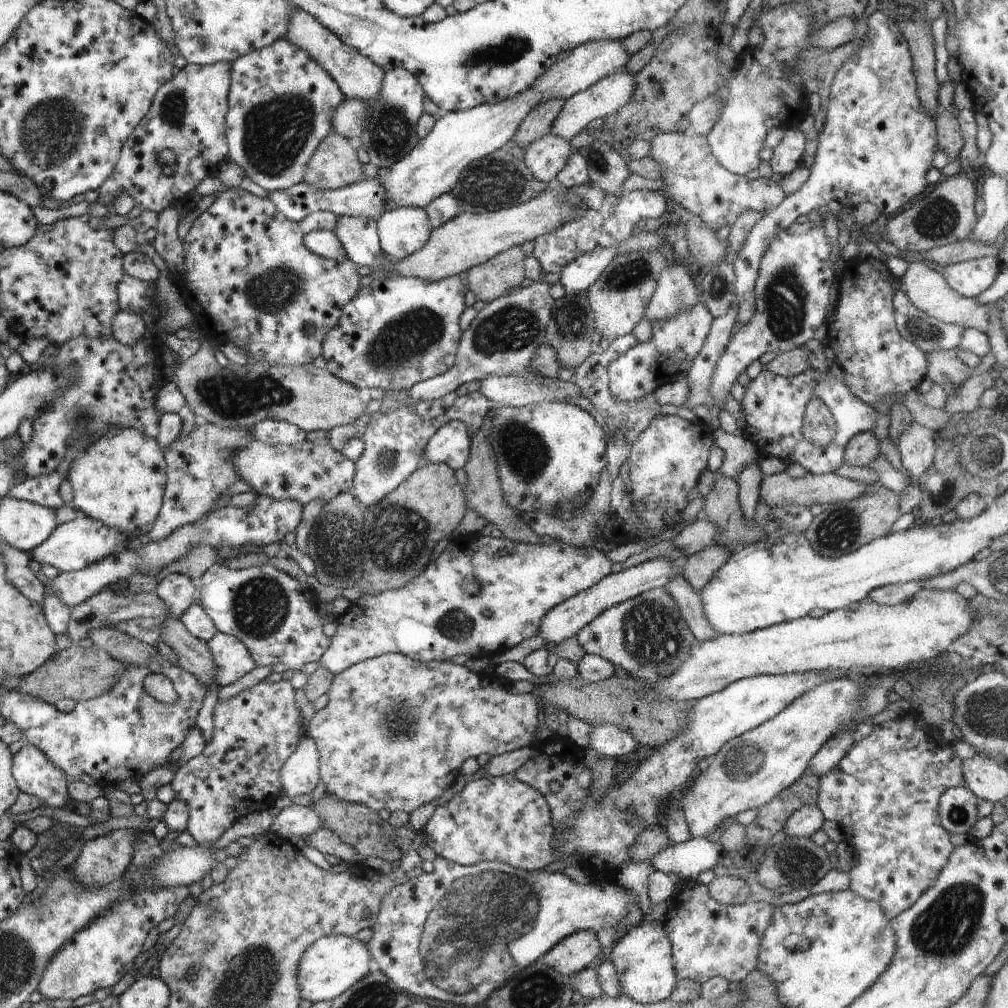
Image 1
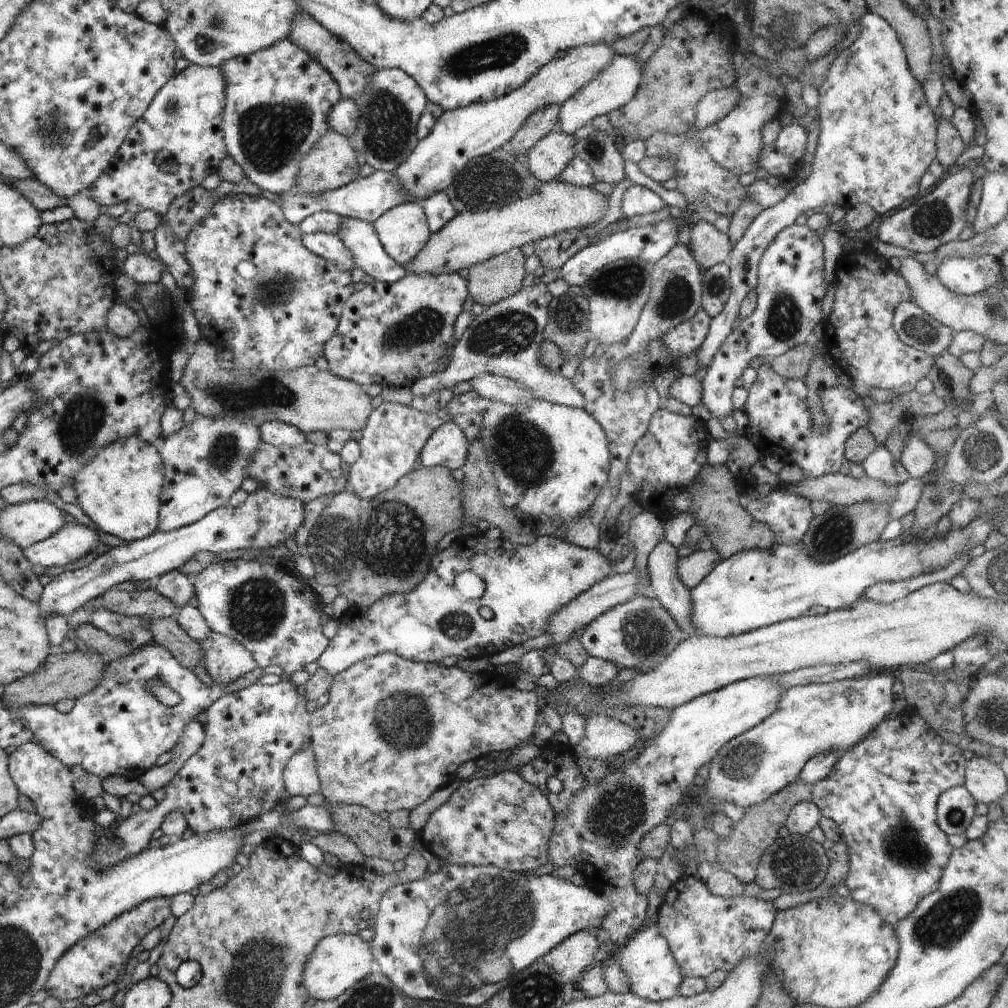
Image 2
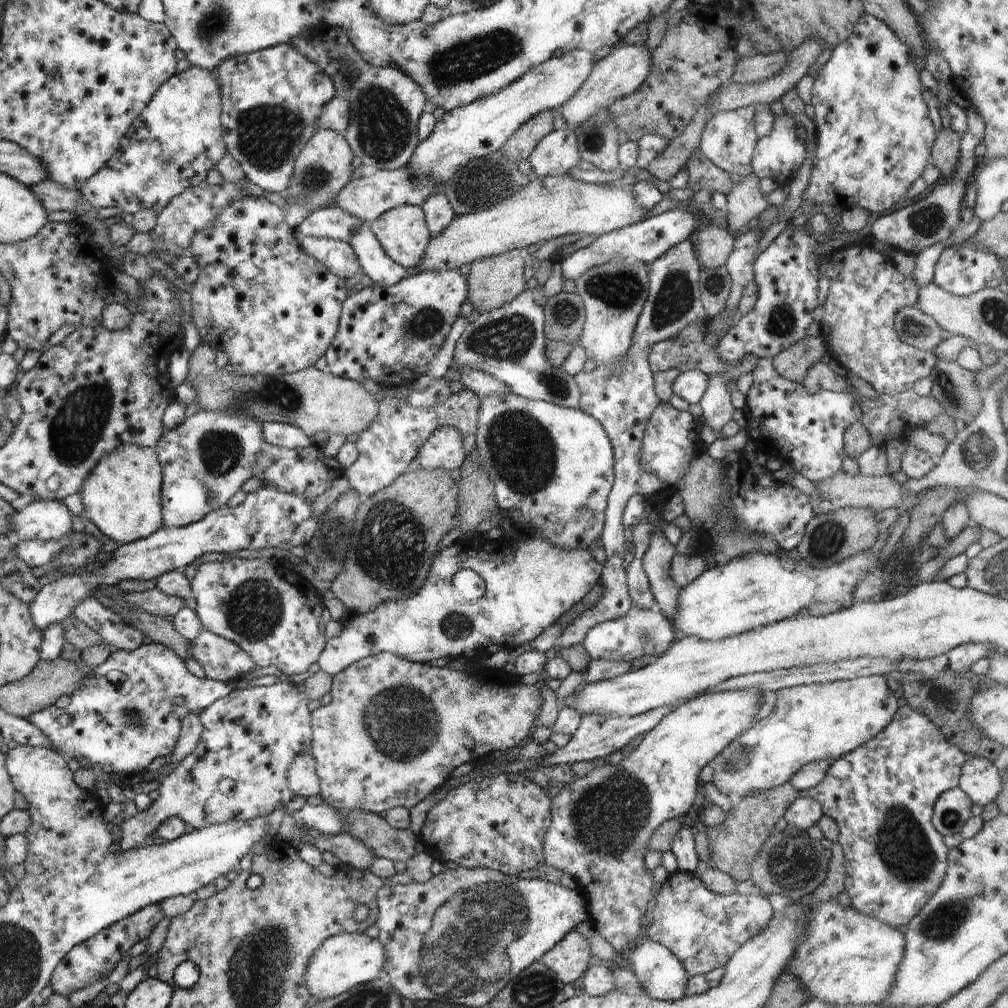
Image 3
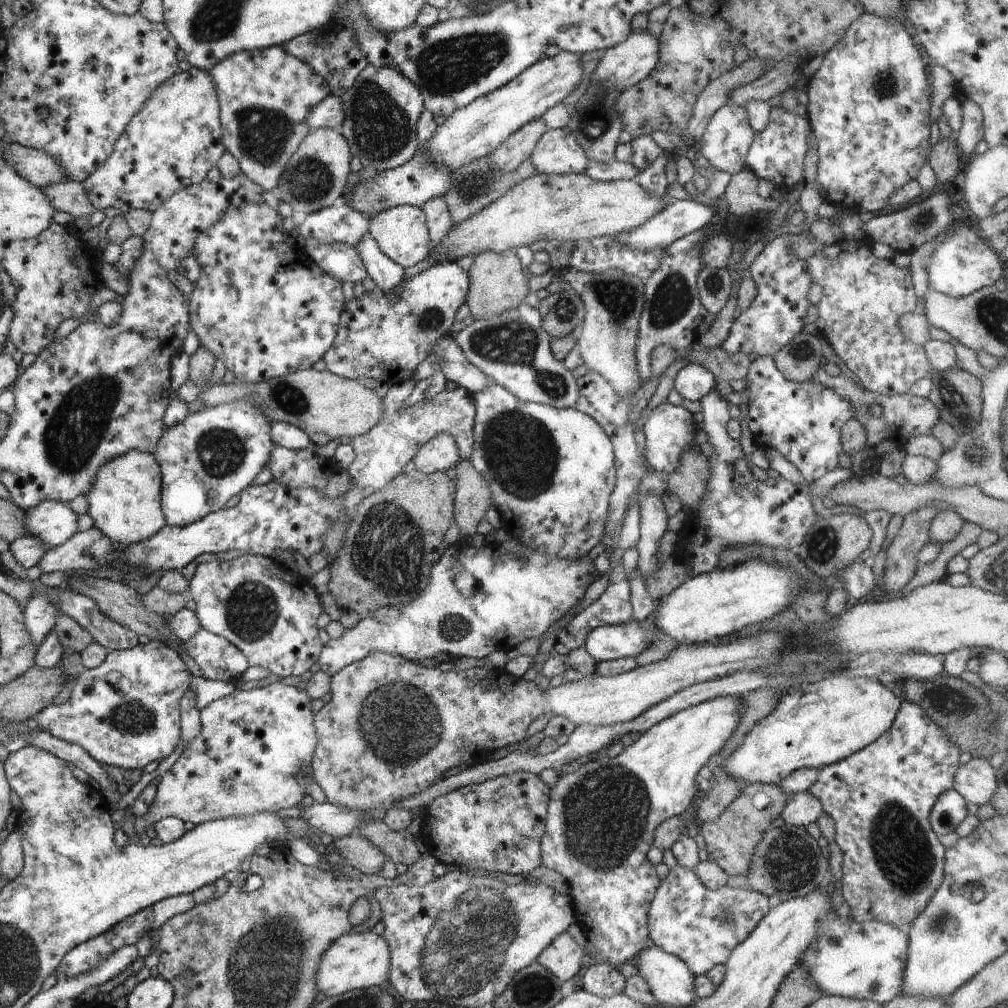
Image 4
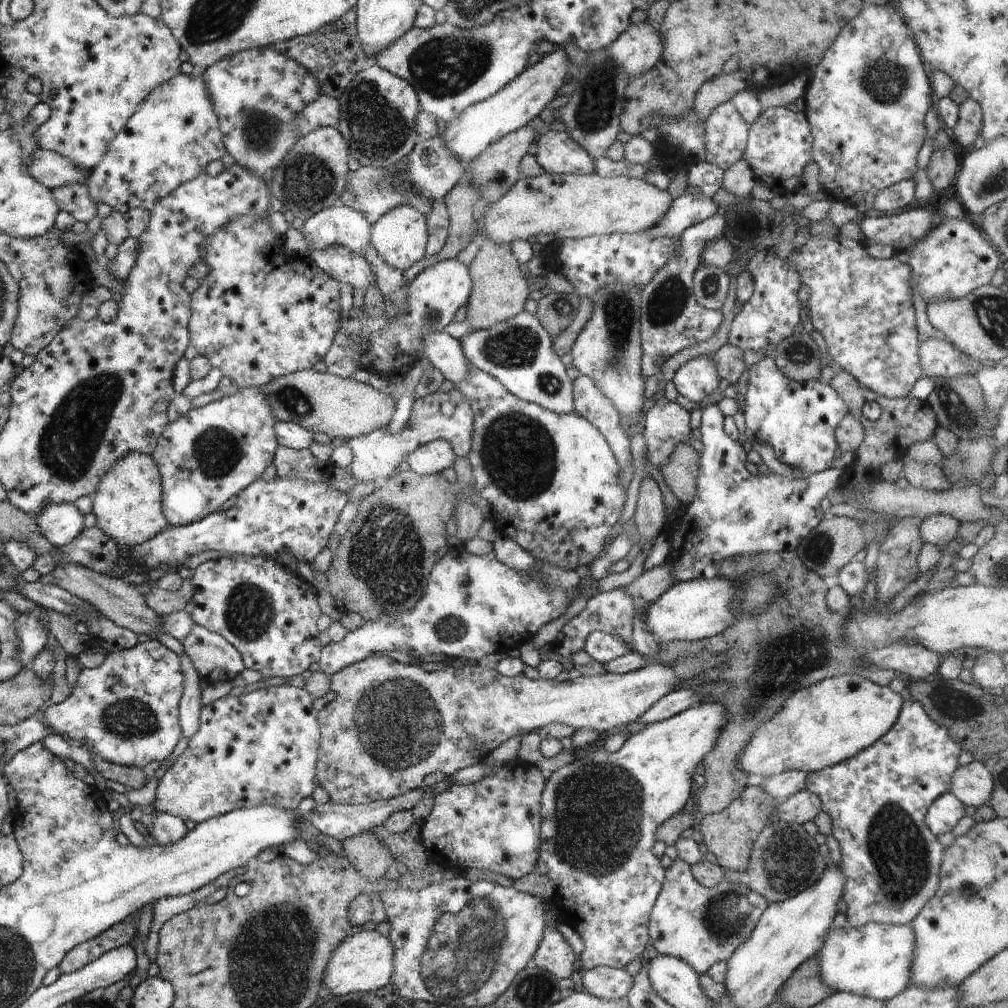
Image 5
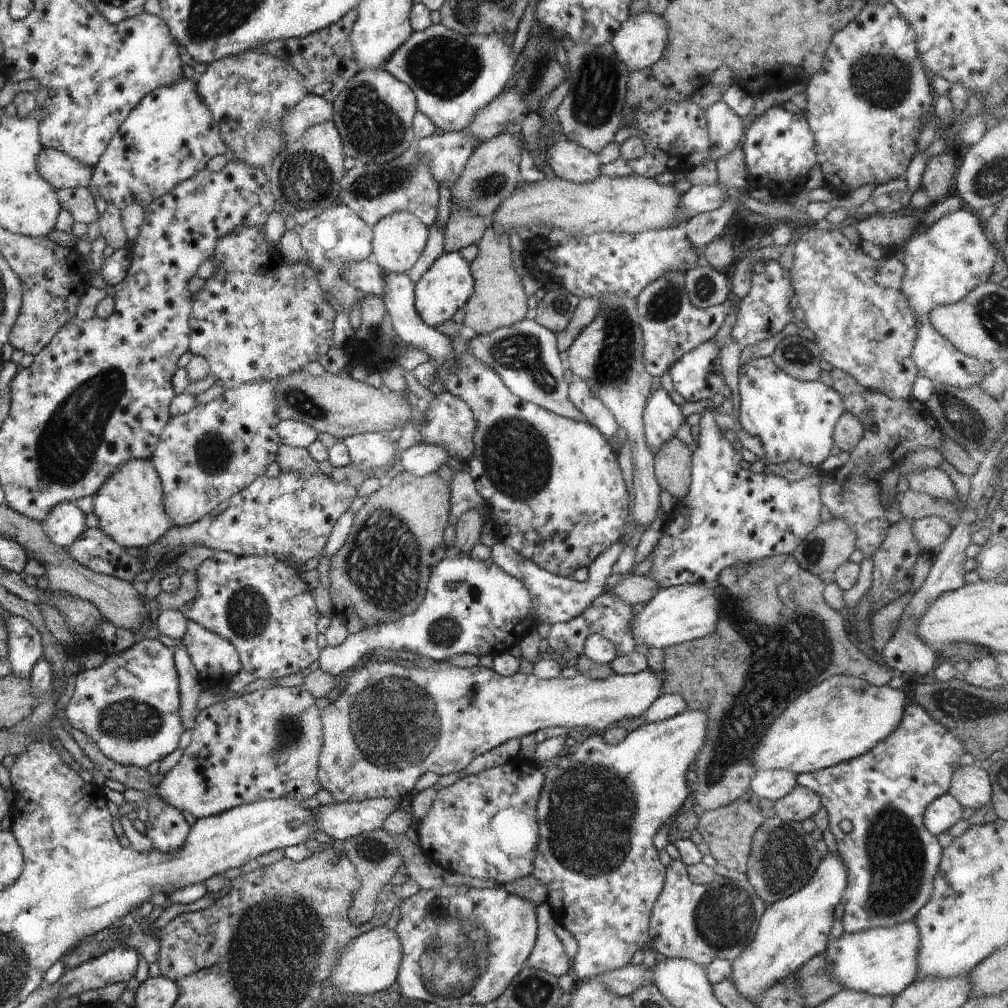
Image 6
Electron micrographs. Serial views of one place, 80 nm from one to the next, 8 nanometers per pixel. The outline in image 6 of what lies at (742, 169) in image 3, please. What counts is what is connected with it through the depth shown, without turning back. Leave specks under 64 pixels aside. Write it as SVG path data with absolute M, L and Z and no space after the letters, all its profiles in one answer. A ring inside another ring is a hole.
M718 101L706 110L706 118L711 142L711 158L717 161L734 152L743 142L745 124L743 120L724 102Z

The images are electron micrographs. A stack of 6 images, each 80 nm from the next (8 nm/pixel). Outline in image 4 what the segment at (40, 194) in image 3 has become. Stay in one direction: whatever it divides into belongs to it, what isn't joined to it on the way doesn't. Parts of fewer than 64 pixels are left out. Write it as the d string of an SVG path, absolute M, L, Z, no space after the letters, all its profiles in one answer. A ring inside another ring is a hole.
M62 180L59 183L47 184L42 190L56 211L67 212L77 221L94 212L93 206L86 198L83 183Z

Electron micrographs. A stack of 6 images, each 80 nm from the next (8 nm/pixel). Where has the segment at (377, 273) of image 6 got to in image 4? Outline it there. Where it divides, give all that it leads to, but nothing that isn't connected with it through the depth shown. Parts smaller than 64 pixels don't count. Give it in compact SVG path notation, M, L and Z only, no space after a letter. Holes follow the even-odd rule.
M305 239L304 251L324 272L341 283L357 284L368 275L356 249L347 244Z

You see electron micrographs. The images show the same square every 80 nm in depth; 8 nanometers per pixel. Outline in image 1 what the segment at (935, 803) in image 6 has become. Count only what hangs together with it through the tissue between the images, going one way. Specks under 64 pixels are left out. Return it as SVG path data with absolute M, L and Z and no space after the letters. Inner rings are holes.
M966 786L949 788L939 798L941 825L951 835L965 834L976 824L977 796Z

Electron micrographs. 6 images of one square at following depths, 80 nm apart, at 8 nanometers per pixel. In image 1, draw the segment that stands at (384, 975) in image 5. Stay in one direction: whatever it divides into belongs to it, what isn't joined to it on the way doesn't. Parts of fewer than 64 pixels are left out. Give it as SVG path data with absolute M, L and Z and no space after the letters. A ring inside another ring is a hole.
M321 936L301 954L298 961L296 976L301 998L313 1003L334 1000L345 989L350 988L370 973L368 967L370 959L371 956L367 946L355 936Z

